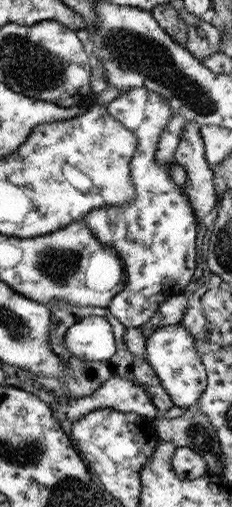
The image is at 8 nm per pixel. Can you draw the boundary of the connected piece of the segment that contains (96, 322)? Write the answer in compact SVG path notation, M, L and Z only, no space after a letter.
M86 316L70 326L64 348L76 359L101 361L116 353L116 339L110 322L102 316Z

